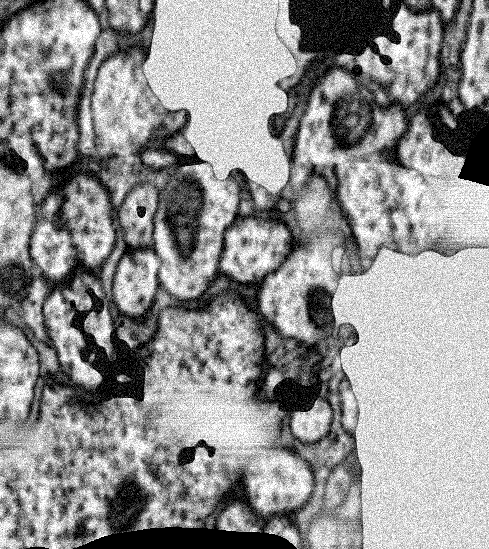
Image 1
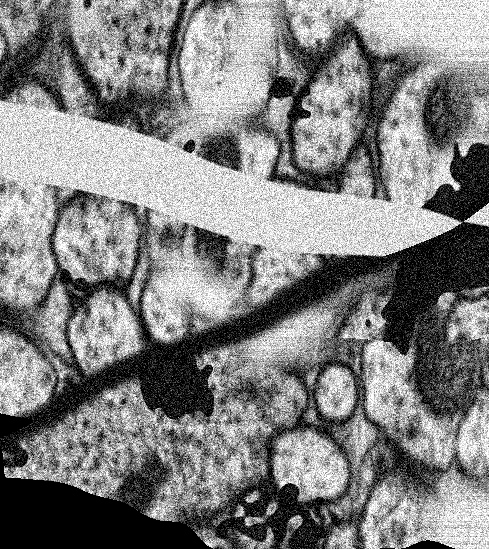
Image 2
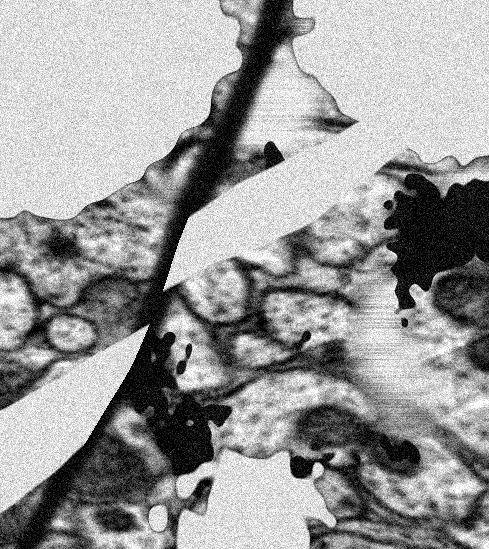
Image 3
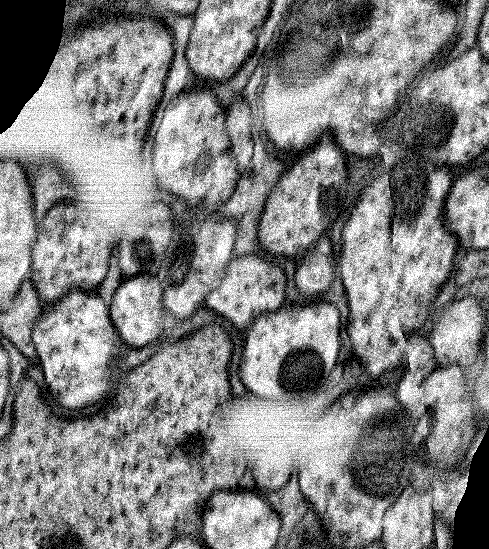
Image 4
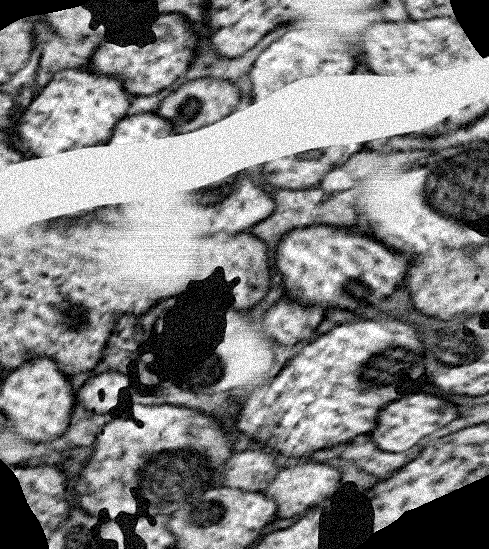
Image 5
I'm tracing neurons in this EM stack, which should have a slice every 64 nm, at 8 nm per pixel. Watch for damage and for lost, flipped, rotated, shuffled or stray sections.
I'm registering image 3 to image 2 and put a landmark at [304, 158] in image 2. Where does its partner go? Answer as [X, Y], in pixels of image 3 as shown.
[277, 300]

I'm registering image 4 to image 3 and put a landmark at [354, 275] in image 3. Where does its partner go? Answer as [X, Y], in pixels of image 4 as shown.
[253, 163]

